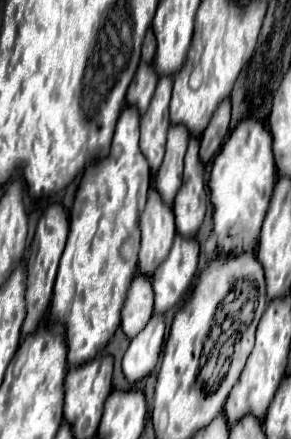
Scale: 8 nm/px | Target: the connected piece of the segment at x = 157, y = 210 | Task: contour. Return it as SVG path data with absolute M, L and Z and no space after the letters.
M155 188L149 190L147 206L141 214L141 254L139 254L139 272L147 278L159 268L167 258L173 238L175 238L175 216L169 206L163 204Z

